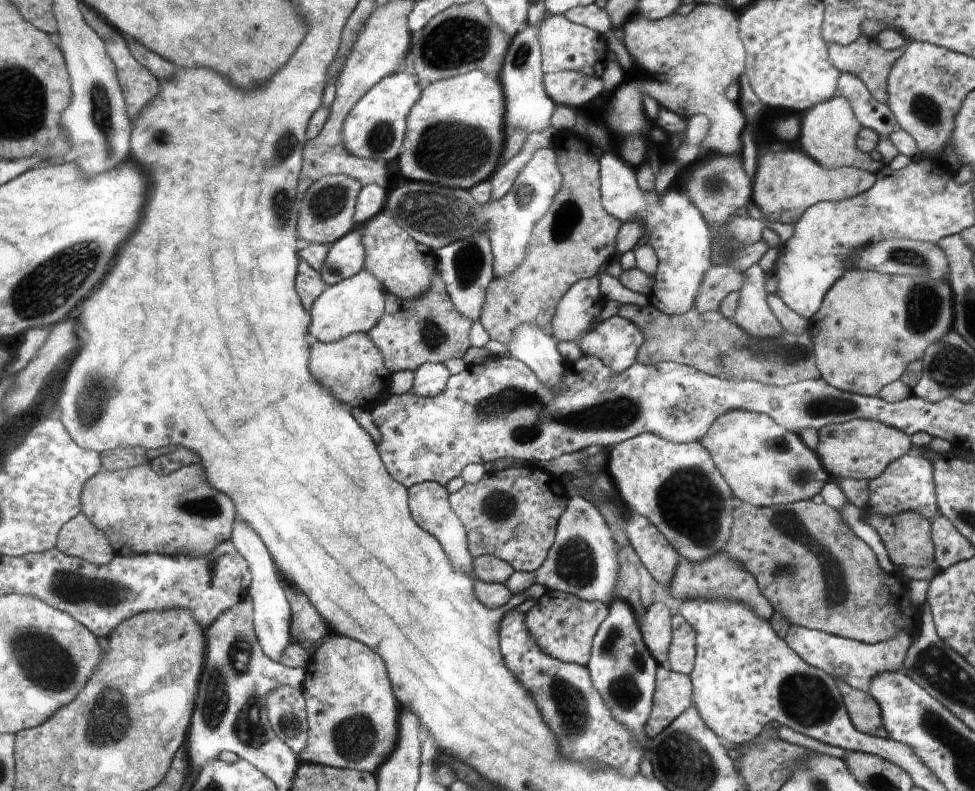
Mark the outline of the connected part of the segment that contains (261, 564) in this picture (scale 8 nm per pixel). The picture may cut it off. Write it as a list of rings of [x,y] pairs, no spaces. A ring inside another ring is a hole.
[[[244,519],[237,520],[234,536],[231,540],[235,542],[235,545],[250,565],[250,598],[254,601],[256,636],[263,647],[263,651],[273,661],[278,661],[284,648],[291,644],[291,605],[288,596],[284,592],[284,582],[280,578],[280,572],[278,572],[264,541],[260,540],[258,533],[247,522],[244,522]]]

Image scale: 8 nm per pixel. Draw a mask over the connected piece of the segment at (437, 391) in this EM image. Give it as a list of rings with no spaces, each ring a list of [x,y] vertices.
[[[424,363],[413,374],[413,385],[409,393],[424,398],[442,394],[451,376],[448,368],[442,363]]]

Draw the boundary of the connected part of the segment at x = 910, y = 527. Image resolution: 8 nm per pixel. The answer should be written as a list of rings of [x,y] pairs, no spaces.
[[[906,511],[891,517],[866,513],[867,523],[871,524],[883,539],[888,556],[897,567],[922,568],[934,565],[935,543],[931,535],[932,522],[920,513]]]

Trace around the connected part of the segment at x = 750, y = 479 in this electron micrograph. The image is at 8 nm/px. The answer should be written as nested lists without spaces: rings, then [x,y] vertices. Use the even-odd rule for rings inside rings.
[[[732,409],[720,415],[699,441],[711,453],[736,500],[766,508],[810,501],[828,480],[828,471],[819,455],[808,450],[796,434],[784,434],[786,429],[771,416],[748,409]]]

